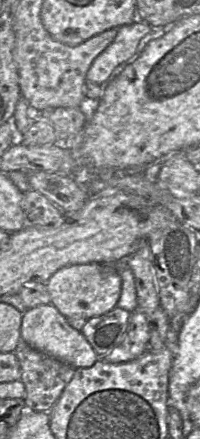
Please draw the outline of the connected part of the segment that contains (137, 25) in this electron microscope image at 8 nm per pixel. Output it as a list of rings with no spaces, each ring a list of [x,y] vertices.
[[[136,20],[118,28],[114,41],[93,61],[86,80],[101,84],[125,62],[138,57],[138,44],[152,30],[147,22]]]

